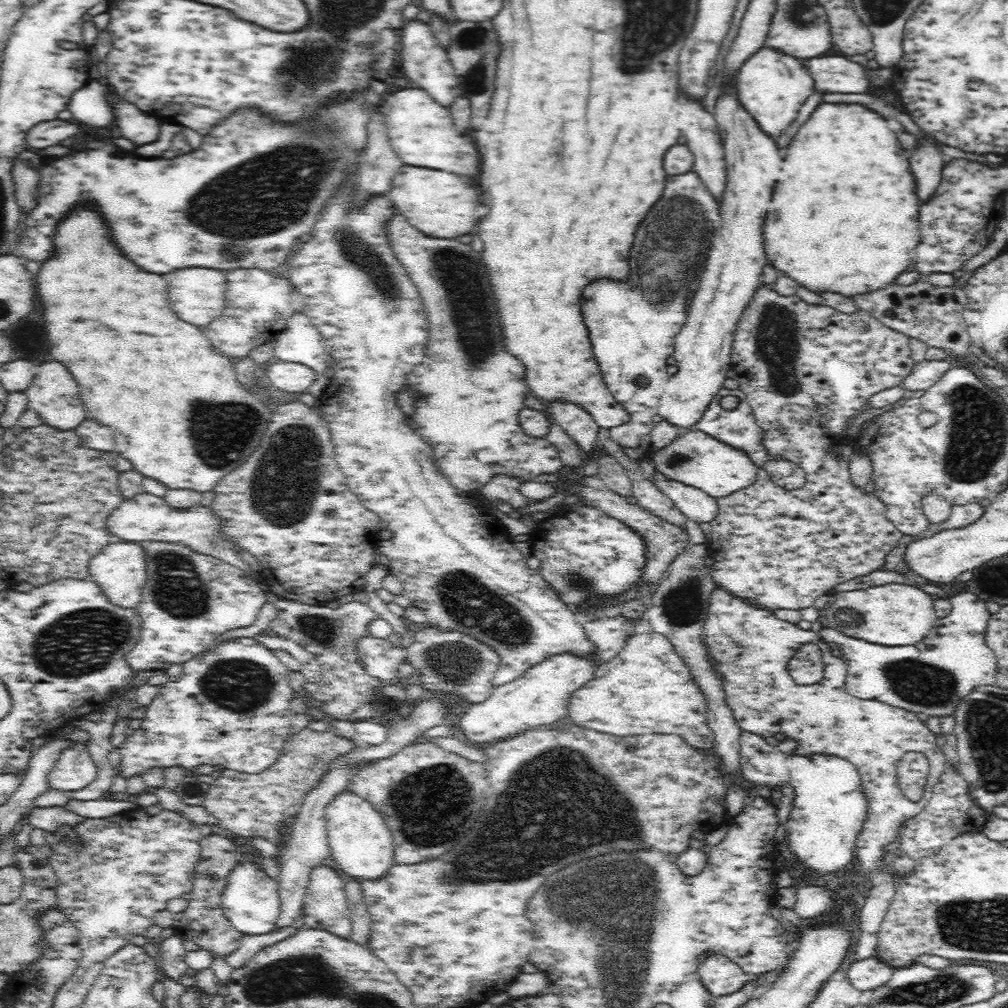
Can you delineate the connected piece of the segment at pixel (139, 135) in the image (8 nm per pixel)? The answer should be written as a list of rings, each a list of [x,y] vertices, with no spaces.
[[[118,100],[118,108],[116,108],[116,118],[120,124],[118,130],[122,132],[122,138],[130,140],[134,146],[144,146],[150,144],[152,140],[158,140],[160,134],[160,122],[148,114],[144,114],[142,110],[138,110],[136,106]]]

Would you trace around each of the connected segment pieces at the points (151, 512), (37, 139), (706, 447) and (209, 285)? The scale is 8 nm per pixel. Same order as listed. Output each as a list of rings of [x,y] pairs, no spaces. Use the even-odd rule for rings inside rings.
[[[145,491],[132,496],[132,498],[124,499],[120,506],[112,509],[112,512],[106,518],[106,522],[104,522],[108,534],[112,534],[113,539],[116,541],[130,543],[140,543],[142,541],[182,543],[196,552],[208,553],[208,555],[224,560],[228,564],[236,564],[238,568],[246,568],[246,564],[236,554],[234,545],[223,542],[216,536],[214,533],[216,524],[218,522],[212,518],[212,513],[208,512],[206,508],[190,508],[187,510],[170,508],[166,506],[162,497],[153,496]]]
[[[48,120],[48,122],[36,124],[36,128],[32,128],[32,132],[28,132],[28,144],[36,150],[42,150],[48,146],[56,146],[62,140],[76,136],[80,132],[82,132],[80,124],[66,122],[66,120]]]
[[[692,428],[683,429],[663,447],[652,447],[648,456],[658,474],[668,480],[692,486],[716,499],[730,496],[742,488],[749,488],[756,482],[758,472],[746,455]]]
[[[184,268],[164,276],[168,280],[168,300],[176,316],[188,324],[205,326],[220,316],[225,305],[224,274],[210,268]]]

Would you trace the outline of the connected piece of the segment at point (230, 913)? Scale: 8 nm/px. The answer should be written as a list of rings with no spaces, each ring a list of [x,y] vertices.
[[[246,850],[239,851],[239,863],[227,876],[227,883],[223,889],[221,901],[222,910],[230,924],[236,930],[245,934],[266,934],[273,929],[273,922],[279,913],[279,898],[277,882],[258,867],[254,858]]]

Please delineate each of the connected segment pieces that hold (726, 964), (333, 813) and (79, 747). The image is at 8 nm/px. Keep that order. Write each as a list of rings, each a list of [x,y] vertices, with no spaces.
[[[719,952],[706,954],[697,966],[702,984],[715,997],[737,991],[746,979],[750,979],[738,964]]]
[[[352,791],[335,794],[323,808],[326,835],[331,850],[330,860],[346,877],[354,880],[373,879],[383,875],[393,862],[390,831],[378,809]]]
[[[74,744],[66,750],[48,773],[48,783],[52,788],[78,790],[89,785],[96,776],[97,767],[90,759],[86,744]]]

